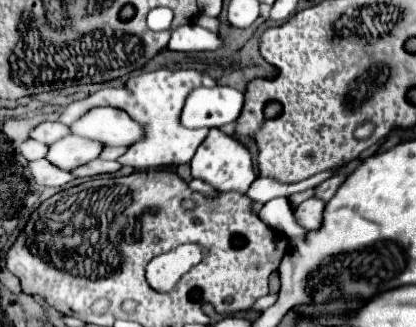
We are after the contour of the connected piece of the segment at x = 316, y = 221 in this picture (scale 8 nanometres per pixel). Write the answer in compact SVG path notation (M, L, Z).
M315 197L303 201L303 203L297 205L295 211L293 211L293 213L295 213L295 221L297 221L303 229L307 229L307 231L317 229L317 227L321 225L323 205L325 205L325 203L323 203L321 199L315 199Z

